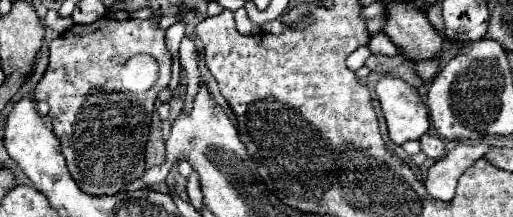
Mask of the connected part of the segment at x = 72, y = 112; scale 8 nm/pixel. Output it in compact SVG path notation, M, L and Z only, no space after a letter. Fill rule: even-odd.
M98 19L88 27L72 27L50 43L50 65L34 99L50 105L54 135L62 145L72 179L78 187L82 185L84 193L116 195L144 175L144 147L154 101L168 87L170 73L172 55L166 47L166 31L154 21ZM136 53L148 53L158 61L158 81L144 93L130 91L122 77L124 63Z

